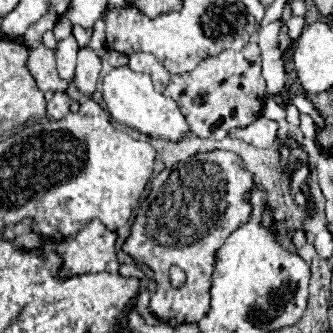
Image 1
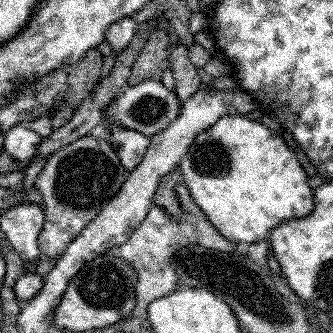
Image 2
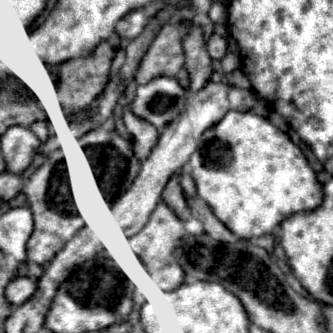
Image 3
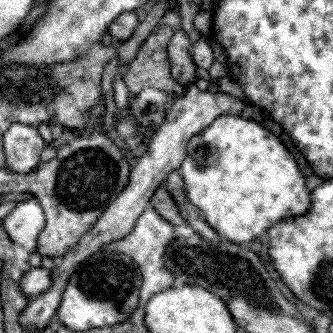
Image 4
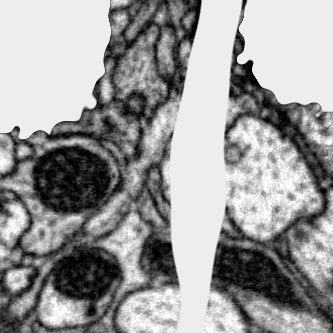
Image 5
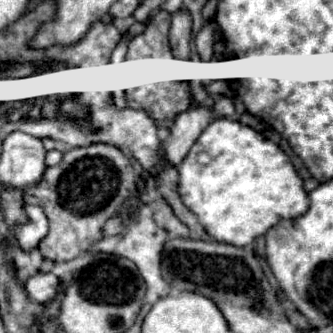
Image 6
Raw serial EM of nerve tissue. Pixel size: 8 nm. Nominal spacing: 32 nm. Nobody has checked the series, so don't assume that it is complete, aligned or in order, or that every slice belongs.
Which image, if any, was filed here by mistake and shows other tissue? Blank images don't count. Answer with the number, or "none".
1

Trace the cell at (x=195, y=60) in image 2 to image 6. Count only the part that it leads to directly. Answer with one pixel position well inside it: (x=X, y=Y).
(x=204, y=43)

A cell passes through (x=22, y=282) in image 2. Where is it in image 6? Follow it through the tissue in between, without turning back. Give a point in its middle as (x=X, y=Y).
(x=42, y=289)

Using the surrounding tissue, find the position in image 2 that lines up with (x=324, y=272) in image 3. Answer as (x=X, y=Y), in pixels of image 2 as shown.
(x=313, y=278)

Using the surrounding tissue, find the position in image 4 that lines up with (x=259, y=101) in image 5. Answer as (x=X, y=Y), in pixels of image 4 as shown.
(x=239, y=101)

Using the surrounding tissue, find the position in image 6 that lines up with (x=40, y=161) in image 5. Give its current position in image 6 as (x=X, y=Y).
(x=65, y=167)

